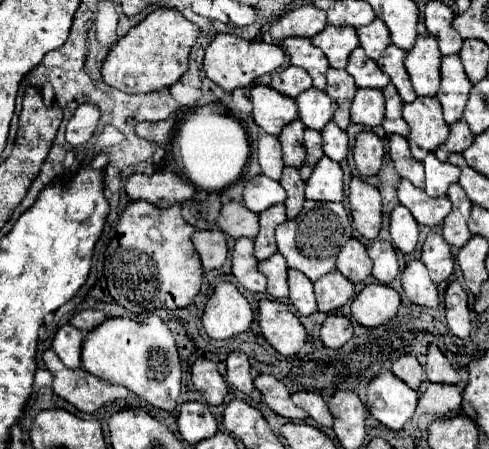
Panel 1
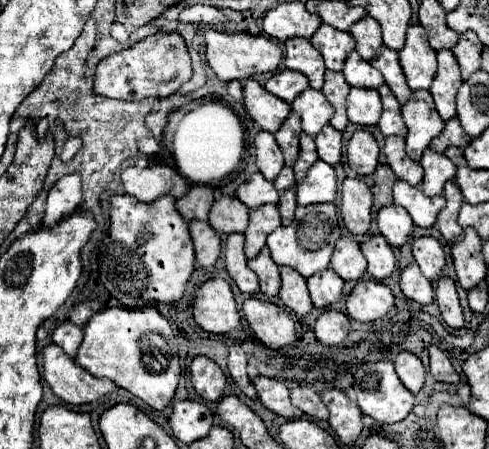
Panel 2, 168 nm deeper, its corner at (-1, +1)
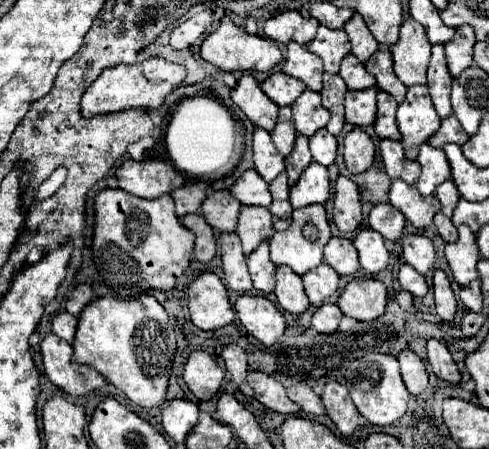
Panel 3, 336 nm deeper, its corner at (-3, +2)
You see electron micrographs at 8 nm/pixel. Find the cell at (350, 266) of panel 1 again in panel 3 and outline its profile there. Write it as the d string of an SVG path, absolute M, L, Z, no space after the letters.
M333 236L325 246L325 260L323 262L329 264L333 270L337 270L337 274L341 274L341 276L349 276L359 270L357 250L355 250L353 242L347 238Z

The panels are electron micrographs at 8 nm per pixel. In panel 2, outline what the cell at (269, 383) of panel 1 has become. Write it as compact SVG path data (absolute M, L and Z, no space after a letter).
M257 375L253 379L253 385L257 389L257 395L261 399L261 403L277 413L277 415L283 415L287 419L297 419L303 415L301 409L293 407L291 401L289 401L289 389L285 387L285 383L277 381L277 379L271 379L271 377L263 377L263 375Z

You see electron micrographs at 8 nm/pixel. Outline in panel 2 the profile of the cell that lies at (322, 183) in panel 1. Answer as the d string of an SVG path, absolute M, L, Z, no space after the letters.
M319 159L307 171L305 181L297 185L297 203L299 205L329 203L329 201L335 201L335 197L337 197L335 169Z

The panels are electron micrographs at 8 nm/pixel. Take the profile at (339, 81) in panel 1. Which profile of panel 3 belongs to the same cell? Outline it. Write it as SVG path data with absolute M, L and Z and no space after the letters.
M323 74L323 90L321 90L321 106L331 112L331 120L327 124L327 130L337 136L345 124L343 114L343 98L345 98L347 86L341 76L337 74Z

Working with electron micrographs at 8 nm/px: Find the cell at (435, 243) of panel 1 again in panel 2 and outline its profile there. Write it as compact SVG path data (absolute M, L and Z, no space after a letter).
M433 237L413 239L413 257L429 281L437 279L445 267L445 251Z

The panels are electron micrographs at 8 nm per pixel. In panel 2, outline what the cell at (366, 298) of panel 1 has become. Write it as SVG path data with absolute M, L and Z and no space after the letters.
M359 281L347 297L347 313L351 319L369 323L391 311L395 303L393 291L377 281Z

